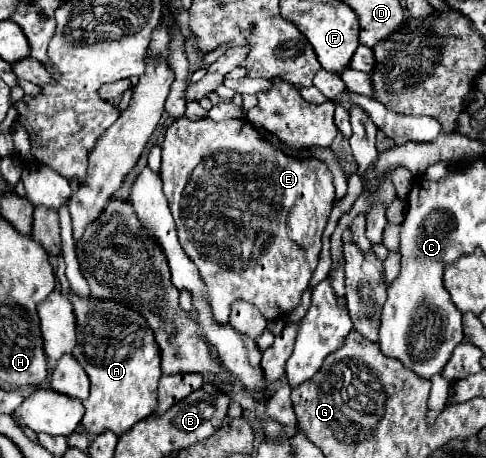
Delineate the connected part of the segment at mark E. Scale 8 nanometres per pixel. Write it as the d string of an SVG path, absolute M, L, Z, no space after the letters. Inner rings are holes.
M178 118L174 120L164 134L164 142L162 142L162 168L160 168L160 178L164 182L164 194L168 198L172 216L176 220L176 230L178 230L178 240L184 248L184 252L192 258L192 262L198 266L206 286L208 286L208 294L210 294L210 302L212 302L212 310L214 310L214 318L220 324L228 322L228 314L230 314L230 304L234 300L246 300L250 304L254 304L262 316L266 320L276 320L282 318L286 312L292 312L302 298L302 292L308 288L310 278L316 270L318 264L318 254L320 254L320 238L322 232L314 232L314 236L308 232L318 224L326 224L328 214L332 210L334 204L334 184L332 184L332 174L328 170L328 166L318 160L318 158L294 158L284 154L282 150L276 150L270 142L266 142L264 138L258 136L258 130L250 124L250 122L242 122L242 120L224 120L224 122L214 122L210 118L200 118L200 120L190 120L190 118ZM290 234L294 236L294 240L310 240L310 244L296 244Z

